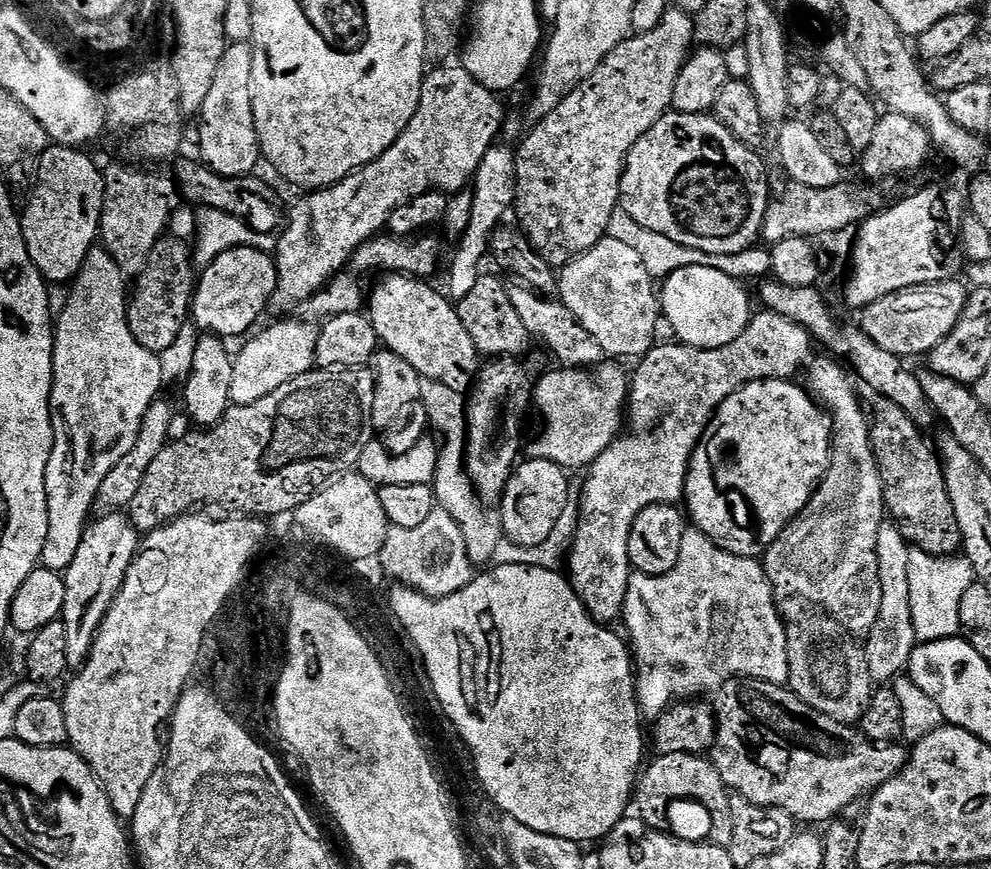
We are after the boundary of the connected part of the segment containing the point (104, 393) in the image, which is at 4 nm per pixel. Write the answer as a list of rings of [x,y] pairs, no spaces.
[[[103,246],[93,247],[92,251],[88,253],[88,257],[85,258],[80,273],[76,275],[75,280],[71,281],[70,289],[72,288],[72,293],[69,294],[64,309],[61,312],[59,309],[58,319],[54,324],[56,341],[54,342],[54,354],[52,355],[52,397],[50,398],[54,446],[50,454],[50,462],[46,466],[46,498],[51,502],[48,505],[48,518],[51,523],[49,523],[48,533],[46,534],[42,564],[43,567],[61,574],[68,571],[70,562],[74,562],[74,556],[78,554],[78,548],[90,523],[90,517],[93,515],[94,508],[89,498],[95,497],[98,489],[102,486],[102,482],[105,481],[106,474],[110,474],[110,470],[114,470],[114,466],[118,466],[118,462],[122,462],[122,458],[126,458],[126,454],[133,452],[142,426],[142,418],[146,418],[146,410],[150,410],[152,403],[161,395],[160,390],[165,387],[162,378],[162,362],[159,355],[146,350],[146,346],[142,346],[130,330],[130,322],[128,321],[130,292],[129,289],[124,289],[124,280],[126,280],[125,273],[121,272],[116,260],[109,254],[107,248]]]

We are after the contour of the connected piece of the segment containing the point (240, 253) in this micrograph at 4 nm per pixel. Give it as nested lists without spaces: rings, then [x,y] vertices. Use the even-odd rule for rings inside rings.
[[[227,247],[199,273],[192,297],[191,319],[200,330],[221,338],[251,333],[257,327],[256,319],[272,303],[277,267],[275,259],[258,247]]]

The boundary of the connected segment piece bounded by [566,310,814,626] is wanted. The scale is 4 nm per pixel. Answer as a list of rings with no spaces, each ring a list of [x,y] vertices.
[[[760,310],[757,316],[755,313],[749,319],[746,330],[742,330],[734,342],[721,348],[698,349],[681,342],[673,343],[657,343],[647,354],[639,357],[637,364],[640,365],[636,373],[633,371],[630,376],[626,431],[617,436],[610,446],[606,446],[595,462],[587,465],[588,477],[584,480],[584,488],[579,489],[579,524],[566,556],[566,576],[588,613],[605,626],[611,625],[611,620],[621,619],[628,580],[634,574],[630,562],[630,530],[634,526],[634,518],[638,518],[646,506],[679,505],[683,501],[692,451],[704,436],[704,430],[712,421],[718,406],[722,406],[730,394],[755,380],[792,380],[800,367],[801,371],[814,359],[812,333],[782,318],[777,312],[767,310]]]

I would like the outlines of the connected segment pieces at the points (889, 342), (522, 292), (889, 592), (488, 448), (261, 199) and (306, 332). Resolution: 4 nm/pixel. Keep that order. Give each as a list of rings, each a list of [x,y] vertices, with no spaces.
[[[949,278],[933,284],[915,284],[901,292],[886,294],[863,309],[863,330],[874,338],[874,342],[878,342],[878,346],[882,346],[882,350],[890,350],[890,354],[905,358],[927,357],[936,349],[938,342],[942,342],[942,338],[946,338],[946,334],[958,326],[970,295],[969,289],[963,286],[956,278]]]
[[[522,284],[509,285],[507,296],[513,303],[514,310],[518,311],[518,316],[529,335],[542,339],[563,367],[588,370],[603,363],[604,355],[598,342],[587,333],[586,328],[578,322],[563,301],[540,295]]]
[[[890,520],[880,524],[878,532],[878,564],[879,585],[882,586],[882,603],[879,616],[873,628],[866,633],[862,647],[866,654],[866,662],[870,666],[873,681],[887,680],[892,682],[907,669],[910,654],[917,646],[913,616],[911,612],[909,554],[911,547],[900,528]]]
[[[493,359],[481,367],[478,383],[467,397],[467,447],[464,466],[477,495],[484,502],[496,502],[503,497],[504,487],[508,485],[508,479],[512,477],[521,459],[522,445],[525,443],[524,419],[527,418],[528,411],[533,411],[541,372],[542,367],[540,368],[536,360]]]
[[[184,160],[177,166],[174,171],[174,179],[178,185],[178,192],[181,197],[184,196],[189,200],[189,205],[197,206],[196,204],[204,204],[205,209],[212,209],[214,211],[222,211],[226,214],[234,215],[243,218],[247,221],[249,227],[256,233],[272,234],[276,227],[279,229],[280,224],[280,204],[276,201],[276,196],[272,193],[272,188],[264,180],[259,180],[259,175],[253,174],[251,176],[219,176],[213,172],[207,164],[197,162],[195,164],[192,160]]]
[[[296,318],[285,319],[288,320],[285,324],[276,324],[265,332],[257,331],[251,337],[253,340],[240,353],[235,353],[232,362],[234,382],[230,382],[232,404],[258,402],[284,383],[299,376],[307,376],[316,368],[316,347],[320,337],[317,325],[303,324],[300,320],[292,319]]]

